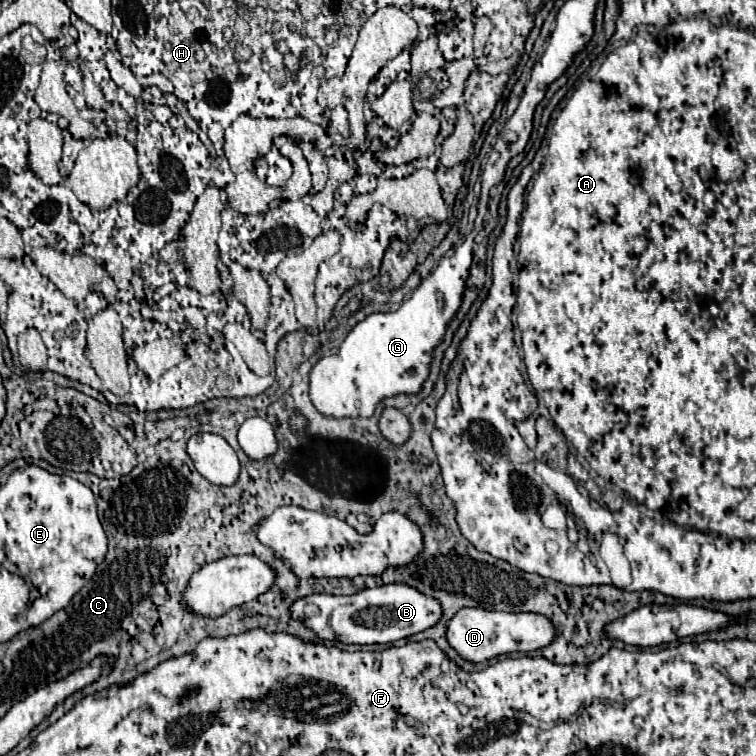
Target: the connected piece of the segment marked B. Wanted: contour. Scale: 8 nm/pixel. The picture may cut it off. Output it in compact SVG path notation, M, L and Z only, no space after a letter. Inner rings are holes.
M388 584L362 590L352 596L328 596L312 594L292 606L292 616L300 618L308 628L312 628L322 640L340 640L346 644L388 644L394 640L408 638L412 634L424 632L436 626L442 618L442 604L422 594L420 590L406 584ZM312 604L318 608L318 614L306 616L304 608Z

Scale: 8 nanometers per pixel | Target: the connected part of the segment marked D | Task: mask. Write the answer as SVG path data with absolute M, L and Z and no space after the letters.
M466 608L460 610L450 622L446 630L446 638L450 646L470 662L486 662L500 654L510 652L532 652L544 646L550 646L558 636L558 630L552 620L534 612L506 614L506 612L488 612L484 608Z

